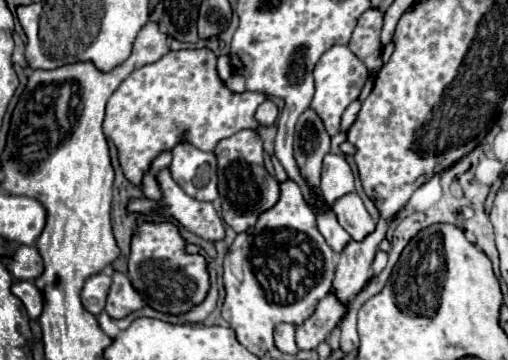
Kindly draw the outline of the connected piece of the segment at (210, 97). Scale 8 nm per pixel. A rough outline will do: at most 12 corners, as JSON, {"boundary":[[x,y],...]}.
{"boundary":[[210,49],[170,51],[110,95],[104,135],[140,187],[156,155],[214,151],[254,119]]}

